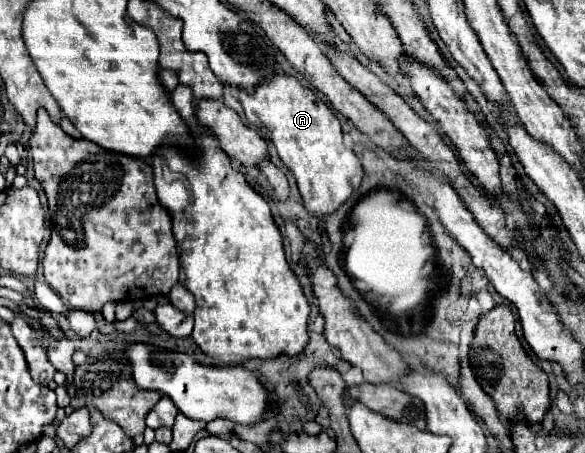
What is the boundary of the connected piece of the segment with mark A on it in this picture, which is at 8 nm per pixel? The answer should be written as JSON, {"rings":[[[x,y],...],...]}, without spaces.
{"rings":[[[275,76],[255,88],[255,94],[241,92],[241,104],[249,122],[265,130],[277,148],[283,164],[293,172],[303,206],[313,216],[335,214],[349,196],[361,186],[363,166],[355,152],[343,146],[339,118],[323,98],[311,88],[301,86],[291,76]]]}

